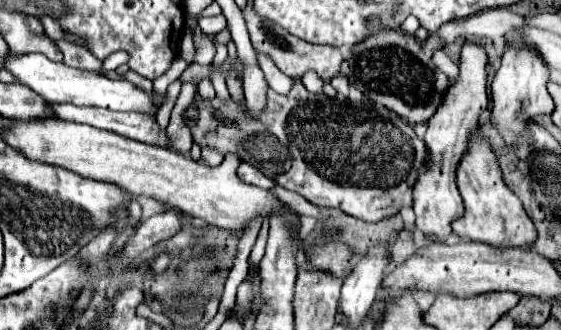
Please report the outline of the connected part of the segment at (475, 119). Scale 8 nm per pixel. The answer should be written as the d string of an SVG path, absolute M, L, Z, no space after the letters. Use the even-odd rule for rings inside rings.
M464 42L458 64L460 76L448 86L442 104L428 118L428 130L424 140L430 152L430 162L424 170L420 170L420 178L414 188L414 212L416 212L416 228L432 242L446 242L446 238L452 234L450 228L452 220L464 214L464 204L456 188L456 168L468 150L468 142L480 130L482 112L488 108L486 64L488 64L486 50L480 44Z

